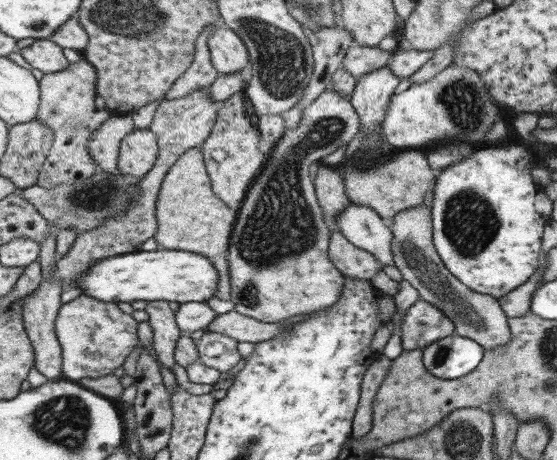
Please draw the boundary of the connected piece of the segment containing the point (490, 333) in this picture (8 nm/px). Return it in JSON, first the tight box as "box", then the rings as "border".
{"box":[388,204,509,350],"border":[[[420,204],[416,208],[403,209],[393,215],[388,226],[392,234],[390,253],[393,254],[393,265],[397,267],[403,279],[416,289],[418,299],[439,309],[453,323],[453,334],[470,338],[484,350],[501,347],[509,341],[507,317],[501,310],[498,300],[468,289],[444,267],[431,240],[428,205]]]}

